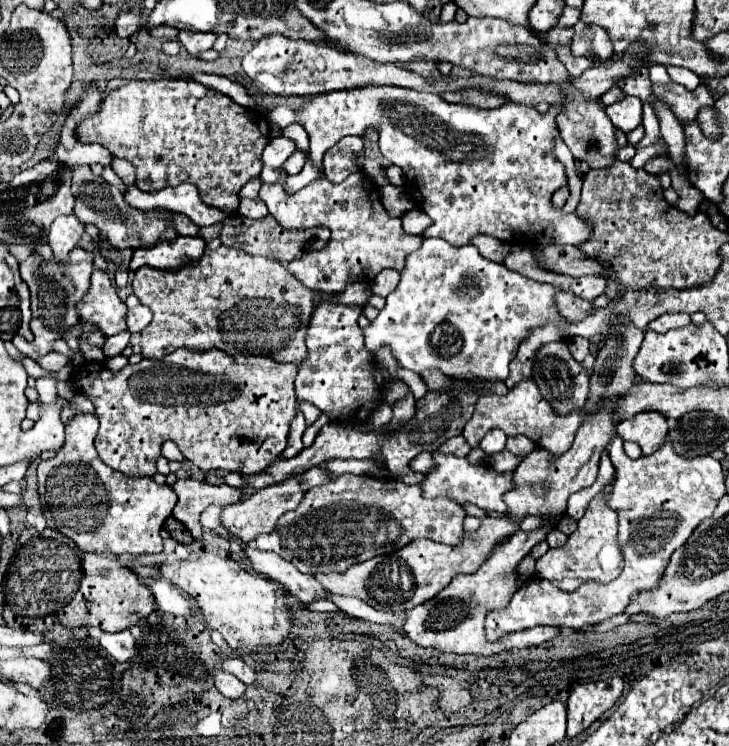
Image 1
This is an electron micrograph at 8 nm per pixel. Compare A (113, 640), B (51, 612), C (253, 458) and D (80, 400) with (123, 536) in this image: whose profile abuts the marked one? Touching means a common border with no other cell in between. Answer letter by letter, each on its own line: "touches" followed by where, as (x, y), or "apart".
A: apart
B: touches (100, 553)
C: touches (106, 463)
D: touches (84, 413)

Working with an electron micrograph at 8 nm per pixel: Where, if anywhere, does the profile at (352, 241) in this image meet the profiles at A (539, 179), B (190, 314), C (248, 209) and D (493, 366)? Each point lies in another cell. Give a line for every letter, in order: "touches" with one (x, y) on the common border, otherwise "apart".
A: touches (296, 191)
B: touches (297, 278)
C: touches (264, 204)
D: touches (410, 253)

